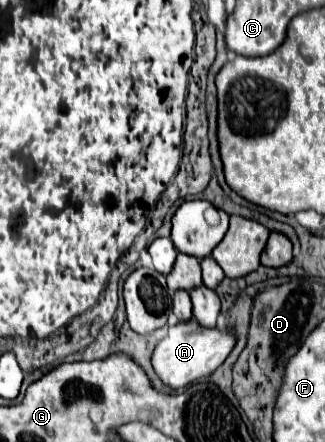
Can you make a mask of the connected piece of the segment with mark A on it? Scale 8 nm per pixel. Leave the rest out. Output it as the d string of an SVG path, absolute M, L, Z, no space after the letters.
M196 321L178 323L168 329L168 335L152 351L152 367L164 385L168 385L170 389L180 389L202 377L212 375L230 355L234 343L236 339L228 331L206 329L200 327Z

